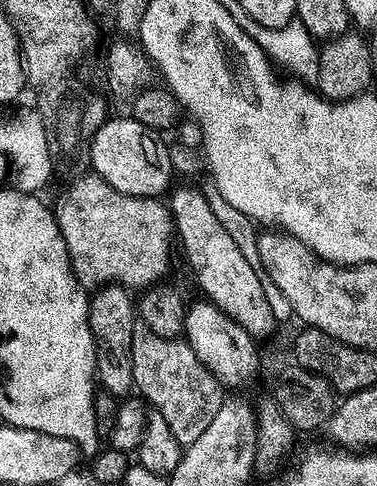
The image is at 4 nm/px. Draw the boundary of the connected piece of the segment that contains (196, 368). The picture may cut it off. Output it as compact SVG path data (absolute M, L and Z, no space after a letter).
M140 320L136 321L132 332L132 375L134 389L150 400L149 408L153 412L164 415L168 431L183 447L200 439L224 400L222 382L200 359L196 359L196 351L192 351L189 341L156 335L156 331Z

